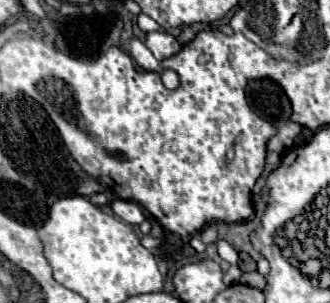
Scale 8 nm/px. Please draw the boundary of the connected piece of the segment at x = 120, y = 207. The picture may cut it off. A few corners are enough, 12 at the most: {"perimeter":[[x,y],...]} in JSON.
{"perimeter":[[119,200],[111,204],[127,224],[141,224],[145,220],[141,206]]}

